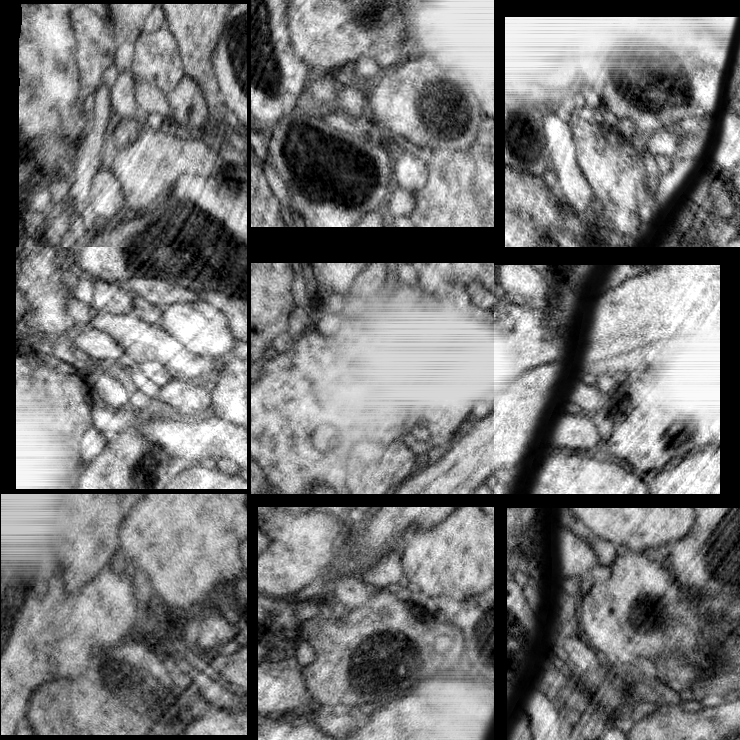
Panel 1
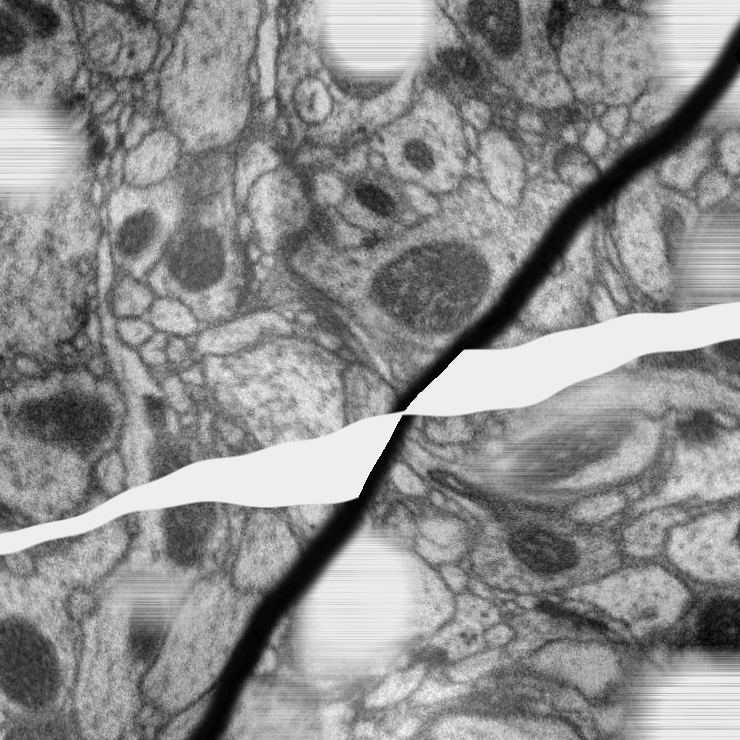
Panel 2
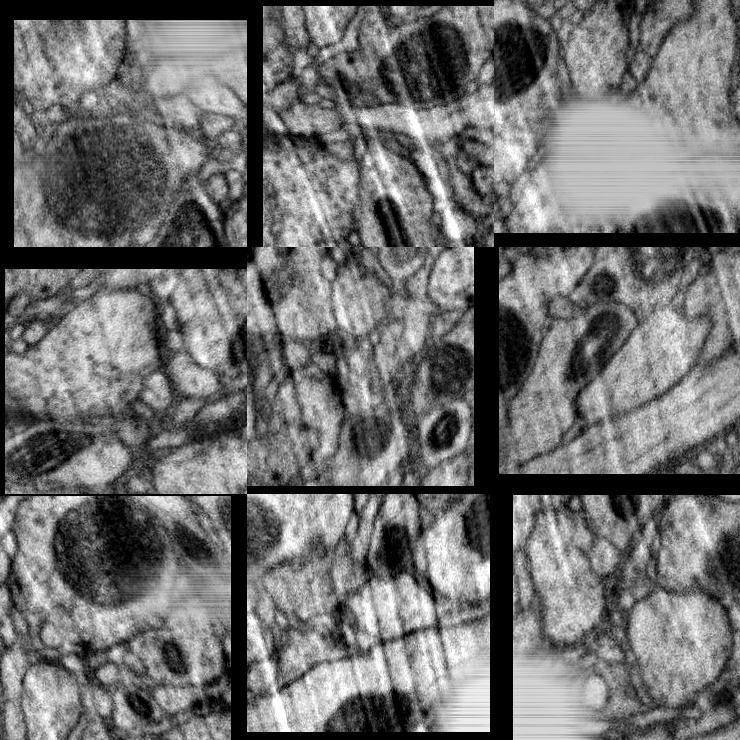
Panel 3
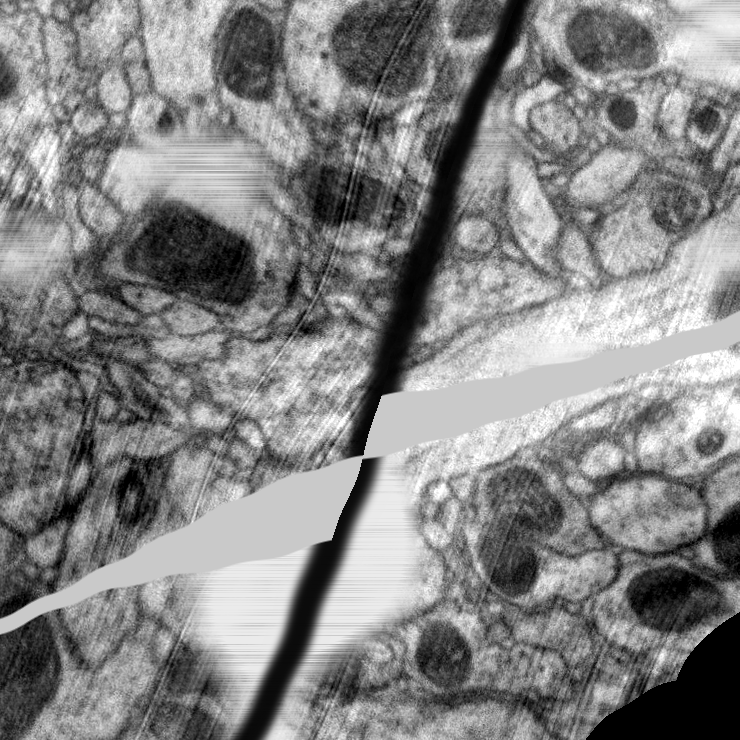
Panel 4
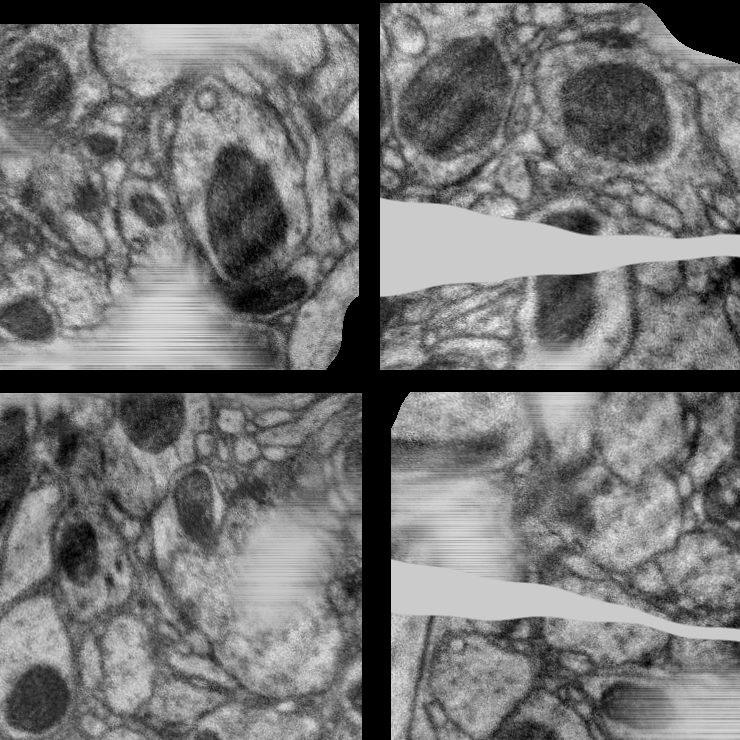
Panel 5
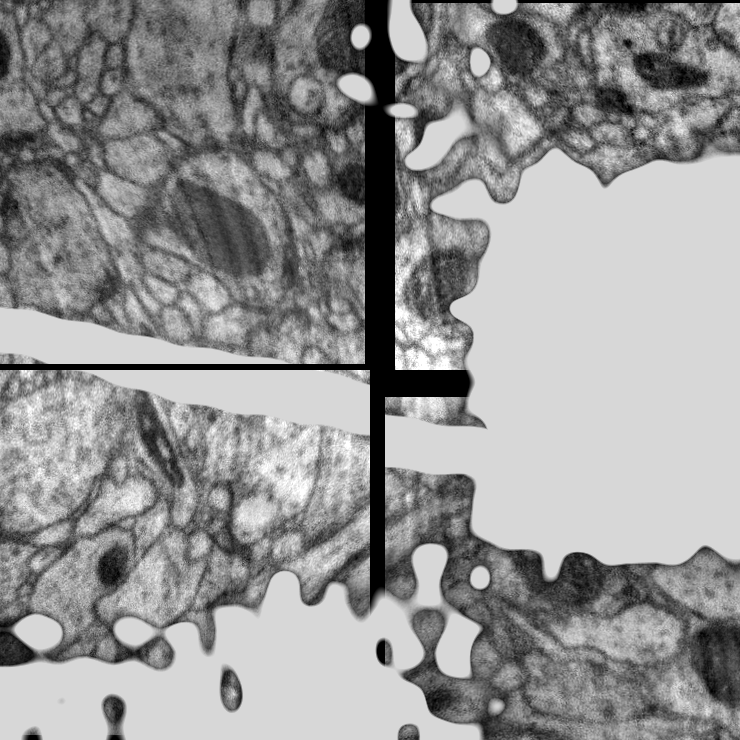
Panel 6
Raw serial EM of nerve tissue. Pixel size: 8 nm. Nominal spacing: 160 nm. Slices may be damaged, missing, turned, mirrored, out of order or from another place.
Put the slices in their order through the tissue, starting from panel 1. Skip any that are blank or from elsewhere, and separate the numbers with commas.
1, 4, 6, 2, 3, 5

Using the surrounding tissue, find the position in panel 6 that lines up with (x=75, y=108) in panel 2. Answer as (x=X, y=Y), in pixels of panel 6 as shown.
(x=41, y=124)

